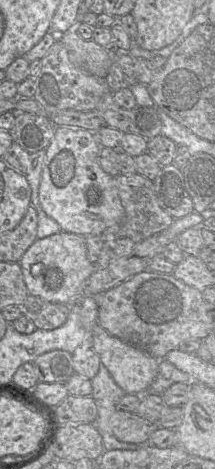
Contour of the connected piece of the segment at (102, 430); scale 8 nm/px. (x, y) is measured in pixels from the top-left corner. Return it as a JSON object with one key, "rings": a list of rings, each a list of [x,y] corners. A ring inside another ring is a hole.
{"rings":[[[102,364],[97,375],[91,380],[91,384],[91,397],[97,407],[94,425],[102,437],[104,451],[135,450],[143,446],[121,442],[114,436],[110,427],[110,418],[117,410],[117,404],[125,393]]]}

